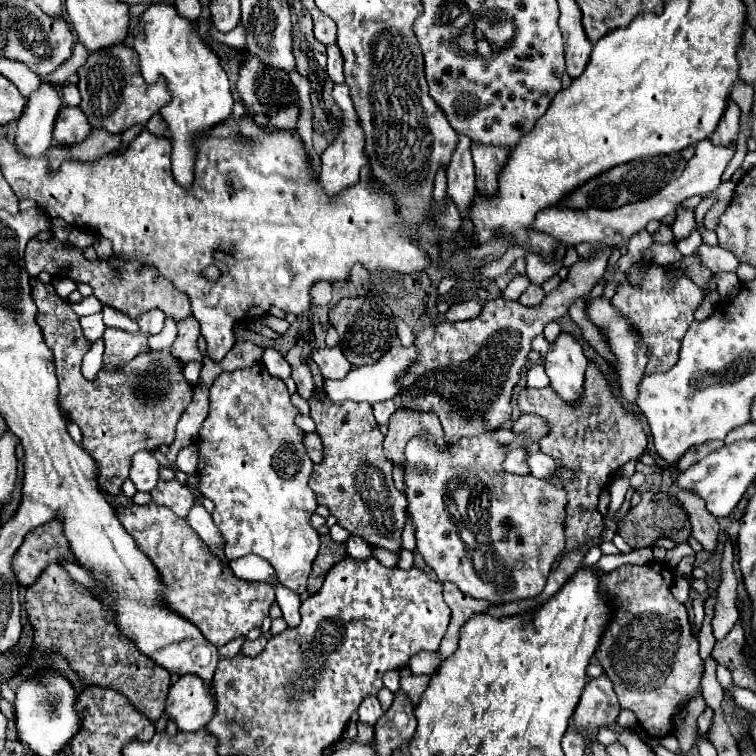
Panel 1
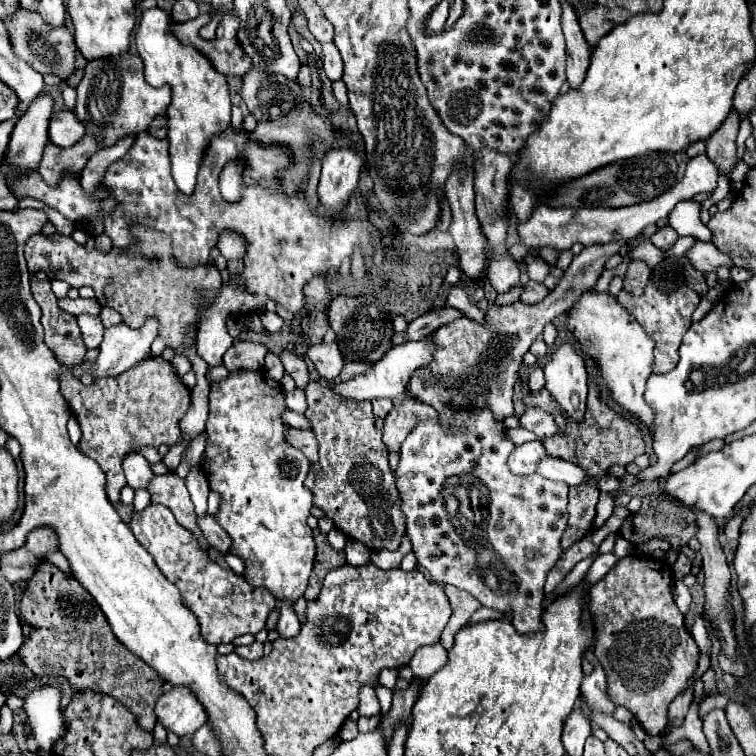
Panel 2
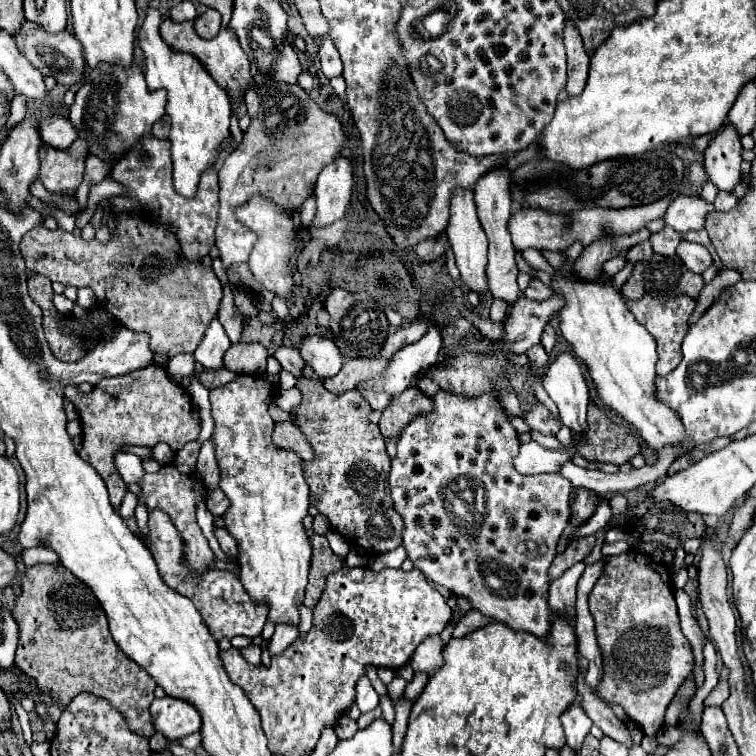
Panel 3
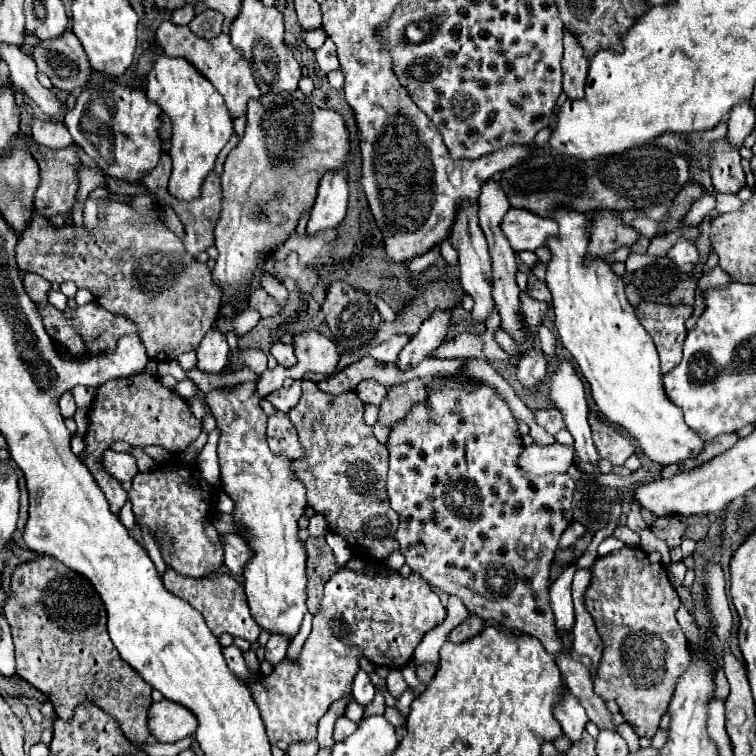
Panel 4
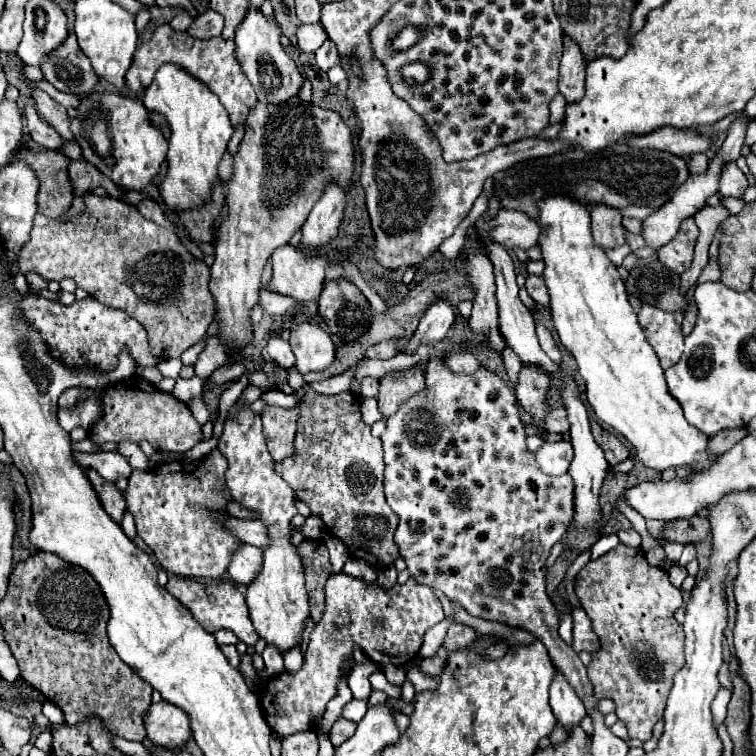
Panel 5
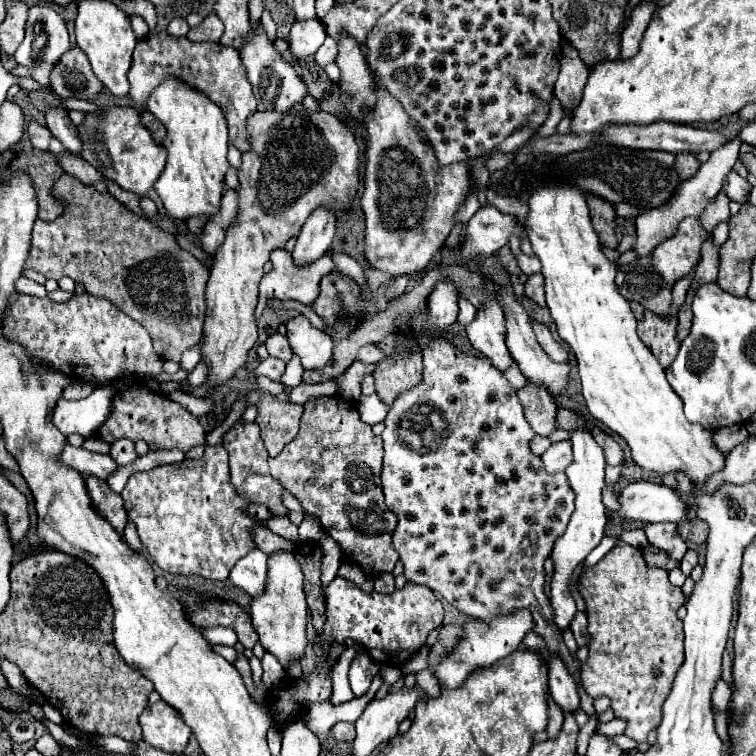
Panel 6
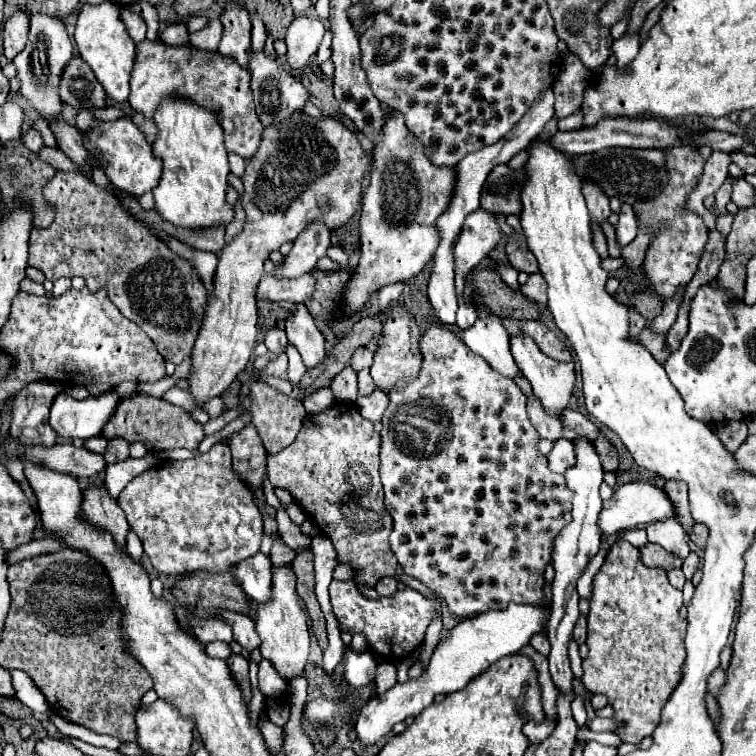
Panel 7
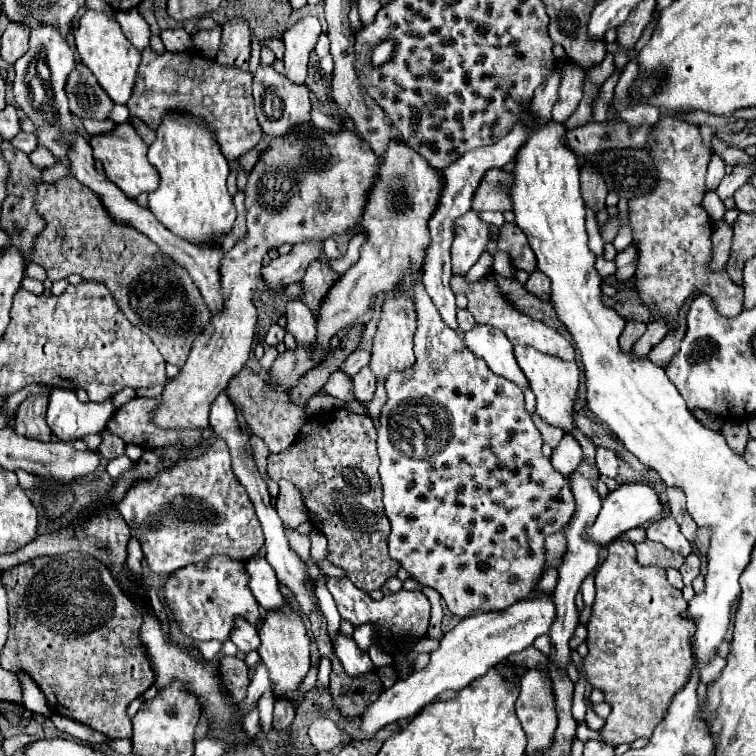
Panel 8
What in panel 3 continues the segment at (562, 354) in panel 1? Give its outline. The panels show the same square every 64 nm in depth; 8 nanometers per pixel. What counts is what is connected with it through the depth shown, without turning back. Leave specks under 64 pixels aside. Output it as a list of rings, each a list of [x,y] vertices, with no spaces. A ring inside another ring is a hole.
[[[570,352],[560,354],[542,376],[542,384],[548,396],[556,402],[562,424],[568,426],[576,436],[582,436],[588,430],[586,408],[590,400],[578,360]]]

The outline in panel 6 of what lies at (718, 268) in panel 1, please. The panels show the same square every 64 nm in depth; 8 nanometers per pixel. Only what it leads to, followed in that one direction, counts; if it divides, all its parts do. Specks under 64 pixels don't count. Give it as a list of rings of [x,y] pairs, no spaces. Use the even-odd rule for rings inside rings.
[[[684,218],[678,230],[668,240],[660,242],[652,250],[652,268],[658,272],[668,286],[688,276],[700,258],[701,246],[708,238],[698,218]]]

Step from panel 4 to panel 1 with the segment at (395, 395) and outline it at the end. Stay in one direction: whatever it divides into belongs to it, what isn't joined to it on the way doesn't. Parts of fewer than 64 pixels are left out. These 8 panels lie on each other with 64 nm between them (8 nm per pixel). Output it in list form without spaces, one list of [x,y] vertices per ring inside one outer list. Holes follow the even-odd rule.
[[[398,408],[388,422],[388,434],[384,436],[384,452],[390,462],[404,466],[404,444],[412,436],[426,436],[426,430],[440,426],[440,420],[434,412],[416,412],[410,408]]]

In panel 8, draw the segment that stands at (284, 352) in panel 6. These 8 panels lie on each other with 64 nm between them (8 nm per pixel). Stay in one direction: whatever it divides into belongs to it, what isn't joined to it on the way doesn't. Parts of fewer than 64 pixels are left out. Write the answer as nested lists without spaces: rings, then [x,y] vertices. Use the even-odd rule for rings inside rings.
[[[272,324],[270,330],[268,330],[268,334],[266,334],[266,344],[276,346],[276,344],[282,342],[282,340],[284,340],[284,328],[278,326],[278,324]]]

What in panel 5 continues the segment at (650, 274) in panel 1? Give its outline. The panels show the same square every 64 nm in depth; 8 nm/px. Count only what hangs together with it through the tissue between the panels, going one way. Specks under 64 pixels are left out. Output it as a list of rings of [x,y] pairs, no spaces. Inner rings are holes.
[[[644,304],[642,310],[638,312],[642,332],[648,344],[654,348],[664,370],[674,366],[682,356],[684,350],[684,336],[680,330],[682,318],[684,312],[664,312],[648,304]]]

